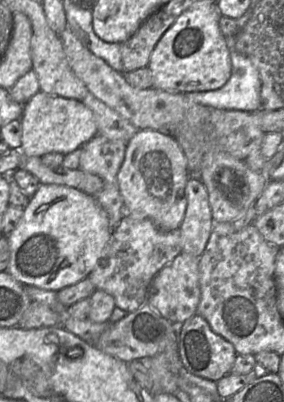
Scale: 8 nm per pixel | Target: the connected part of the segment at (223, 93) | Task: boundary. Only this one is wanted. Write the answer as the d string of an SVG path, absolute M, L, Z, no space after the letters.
M235 36L226 37L232 72L224 86L217 90L182 93L198 104L221 110L255 112L262 109L261 78L258 69L235 49Z

